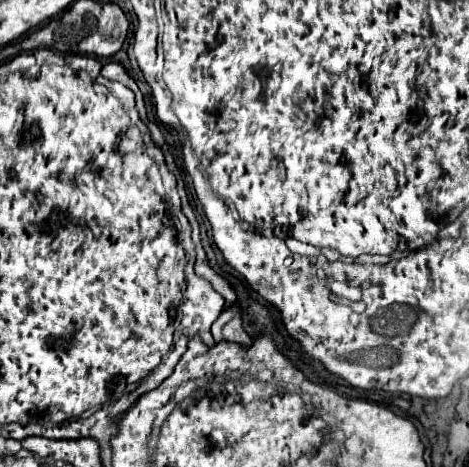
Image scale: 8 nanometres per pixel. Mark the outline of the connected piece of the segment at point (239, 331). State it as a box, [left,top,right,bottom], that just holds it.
[212,306,252,346]

